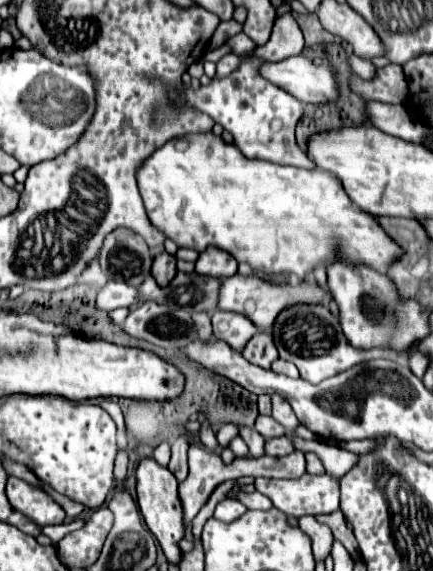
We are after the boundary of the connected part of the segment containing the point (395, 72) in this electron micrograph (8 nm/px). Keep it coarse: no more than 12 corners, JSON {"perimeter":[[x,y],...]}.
{"perimeter":[[401,65],[379,69],[373,81],[357,77],[359,95],[403,103],[409,93]]}

